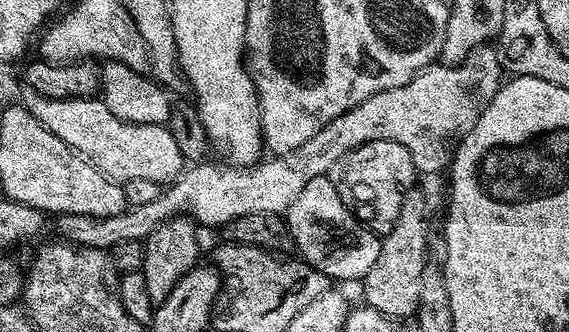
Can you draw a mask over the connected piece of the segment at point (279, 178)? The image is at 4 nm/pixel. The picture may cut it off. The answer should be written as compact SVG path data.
M486 45L475 49L459 65L450 65L443 62L432 63L425 67L407 85L399 85L399 89L391 89L383 93L375 93L375 97L367 97L355 109L335 117L331 125L323 125L311 141L299 145L299 149L291 149L291 153L273 155L264 161L258 161L251 167L235 167L224 161L209 163L210 161L197 161L186 166L176 179L172 180L155 201L147 205L126 206L123 213L115 213L115 217L91 217L90 215L58 215L57 231L66 243L76 243L79 247L99 247L113 249L116 243L132 245L137 240L146 240L150 233L167 219L173 216L187 215L193 222L202 227L224 228L231 221L243 217L247 213L271 213L281 215L289 210L291 201L303 193L303 189L312 179L320 175L328 175L330 169L339 161L339 157L346 155L351 149L363 145L367 141L382 139L383 141L399 141L407 153L411 153L411 161L417 166L422 176L433 175L450 164L451 152L455 144L461 140L479 121L483 109L495 97L503 82L503 64L501 56L492 46Z

